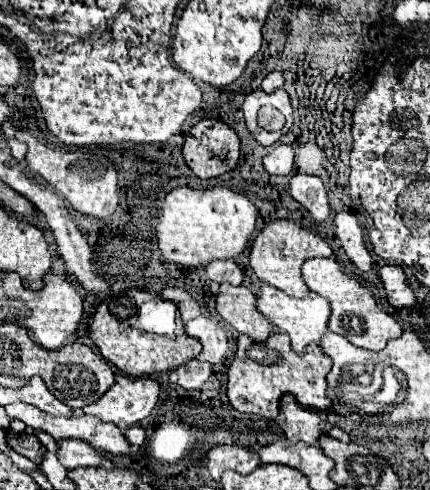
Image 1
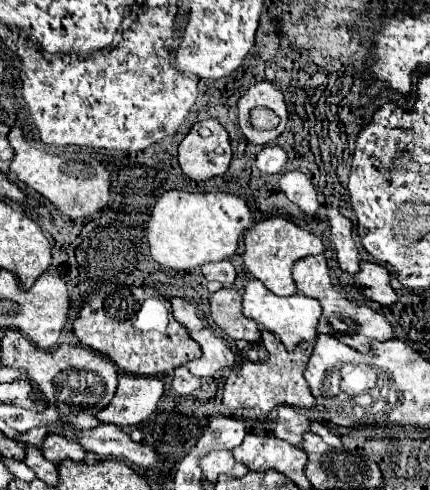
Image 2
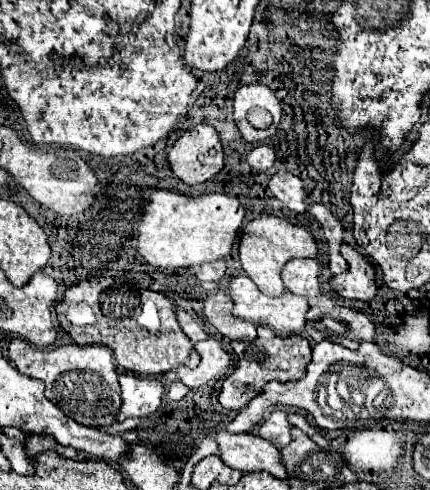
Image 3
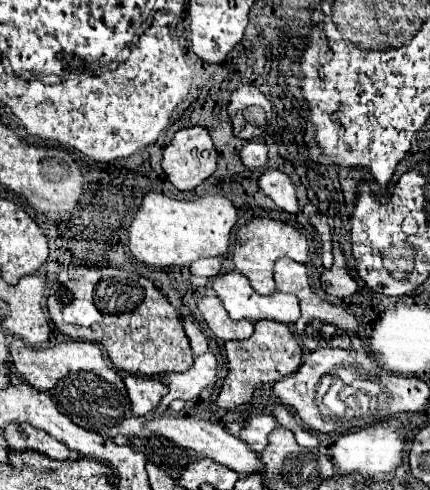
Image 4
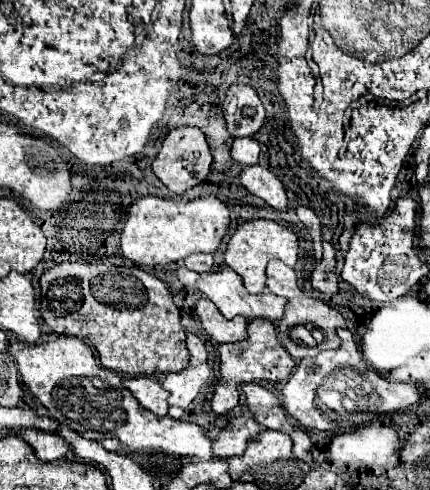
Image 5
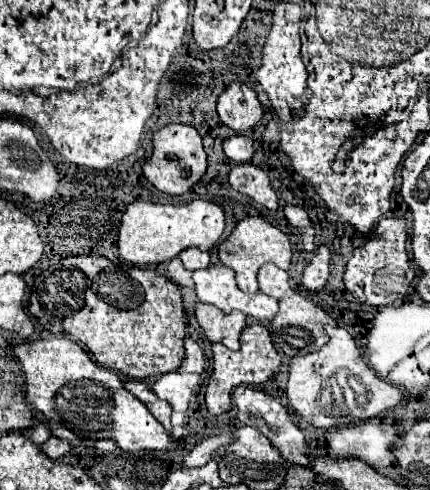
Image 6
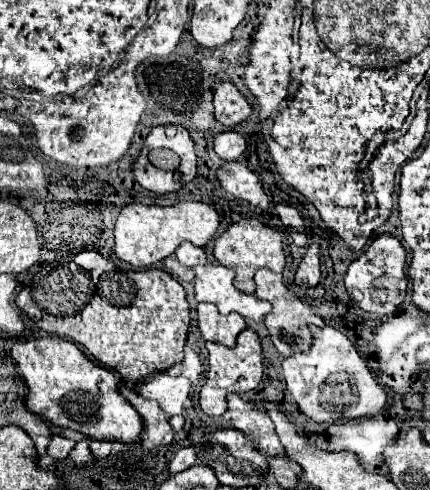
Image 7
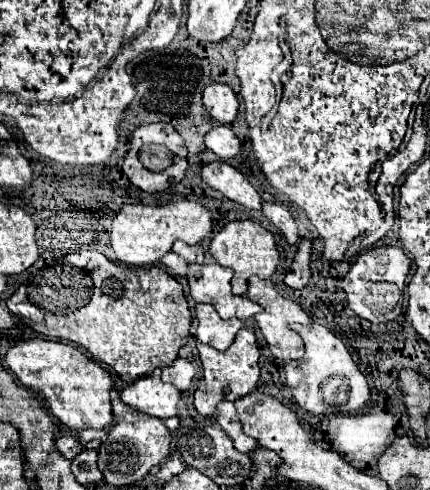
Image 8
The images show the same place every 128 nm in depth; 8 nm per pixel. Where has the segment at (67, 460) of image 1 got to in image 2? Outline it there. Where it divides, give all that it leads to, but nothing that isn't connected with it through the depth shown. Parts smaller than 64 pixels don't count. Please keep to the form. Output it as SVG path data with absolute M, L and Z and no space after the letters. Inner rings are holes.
M48 434L44 440L42 452L44 452L44 458L48 458L54 464L60 464L68 458L74 462L82 462L86 456L84 448L76 440L70 440L60 434Z

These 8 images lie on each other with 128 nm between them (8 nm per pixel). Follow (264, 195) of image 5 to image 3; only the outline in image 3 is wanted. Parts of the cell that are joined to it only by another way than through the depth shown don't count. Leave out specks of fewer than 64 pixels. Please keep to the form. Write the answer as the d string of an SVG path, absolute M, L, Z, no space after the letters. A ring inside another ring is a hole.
M280 170L280 172L272 174L272 178L268 182L268 188L290 210L294 210L294 212L306 212L306 208L308 208L308 204L306 204L306 192L304 192L302 180L298 176Z

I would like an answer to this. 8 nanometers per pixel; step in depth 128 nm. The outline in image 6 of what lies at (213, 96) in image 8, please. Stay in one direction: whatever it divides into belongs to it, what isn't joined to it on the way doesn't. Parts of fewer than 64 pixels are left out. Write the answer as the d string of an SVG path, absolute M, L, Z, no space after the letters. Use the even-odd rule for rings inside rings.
M230 84L218 98L218 114L222 124L238 134L244 134L260 122L262 106L250 86Z

